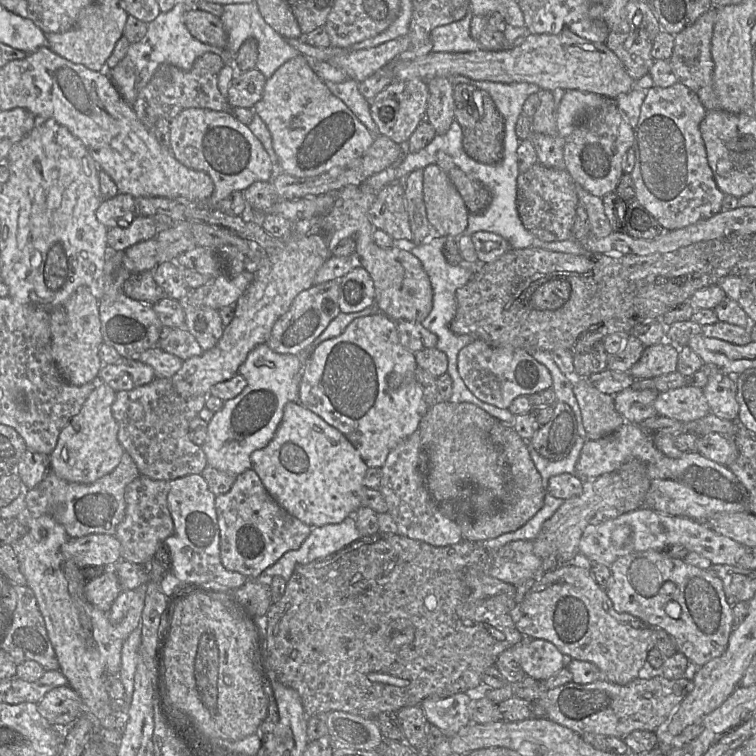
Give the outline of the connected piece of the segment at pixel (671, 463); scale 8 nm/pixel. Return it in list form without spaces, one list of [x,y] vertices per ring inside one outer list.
[[[628,422],[598,440],[586,440],[576,464],[575,475],[582,481],[594,480],[632,460],[641,460],[647,465],[650,488],[644,506],[658,513],[705,522],[717,513],[750,512],[749,492],[728,467],[698,452],[669,458],[655,446],[647,432],[639,425]]]

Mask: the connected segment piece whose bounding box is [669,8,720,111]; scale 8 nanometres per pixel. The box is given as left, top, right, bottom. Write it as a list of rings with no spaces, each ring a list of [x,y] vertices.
[[[712,8],[702,14],[691,26],[675,35],[673,53],[669,59],[678,82],[691,89],[707,111],[720,108],[718,97],[713,87],[714,62],[711,54],[711,40],[716,18],[717,9]]]

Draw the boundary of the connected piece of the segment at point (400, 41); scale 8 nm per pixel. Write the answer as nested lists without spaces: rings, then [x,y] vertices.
[[[402,36],[369,49],[353,50],[340,57],[339,64],[329,64],[306,57],[315,74],[323,81],[336,83],[353,79],[358,83],[380,68],[394,61],[409,47],[409,39]]]

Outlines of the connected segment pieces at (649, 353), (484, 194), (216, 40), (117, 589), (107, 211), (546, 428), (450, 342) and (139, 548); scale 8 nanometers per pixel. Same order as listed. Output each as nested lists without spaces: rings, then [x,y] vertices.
[[[668,341],[646,347],[640,359],[628,371],[638,379],[650,379],[677,370],[679,348]]]
[[[454,167],[447,175],[461,195],[470,214],[483,212],[490,204],[491,193],[480,182]]]
[[[195,8],[185,13],[184,22],[194,38],[219,48],[225,48],[228,37],[219,17]]]
[[[114,566],[104,568],[102,575],[85,582],[84,595],[94,607],[108,613],[122,589]]]
[[[124,193],[103,200],[96,211],[97,220],[108,229],[118,226],[120,218],[131,223],[137,216],[136,198]]]
[[[557,401],[549,422],[539,427],[528,445],[551,461],[566,458],[578,437],[578,423],[571,407]]]
[[[433,235],[423,245],[417,245],[412,250],[418,260],[420,260],[425,272],[427,273],[433,291],[433,306],[429,315],[421,322],[421,324],[430,332],[434,333],[437,338],[437,348],[443,351],[448,357],[448,370],[447,373],[452,379],[452,396],[450,401],[454,402],[468,402],[472,403],[479,408],[483,409],[492,417],[498,419],[504,424],[513,425],[515,416],[509,411],[509,409],[501,409],[491,404],[487,404],[479,400],[473,393],[467,388],[458,370],[458,353],[459,351],[469,343],[475,340],[472,335],[463,334],[457,335],[453,333],[449,325],[454,319],[457,309],[456,292],[459,288],[467,284],[471,278],[480,269],[481,265],[485,264],[480,261],[476,263],[470,263],[463,260],[461,256],[458,256],[457,260],[459,264],[451,264],[447,262],[442,252],[443,244],[446,240],[445,236]]]
[[[142,475],[126,486],[125,516],[114,534],[121,544],[121,560],[138,564],[149,563],[159,546],[173,534],[174,522],[168,507],[169,490],[169,481],[153,480]]]

